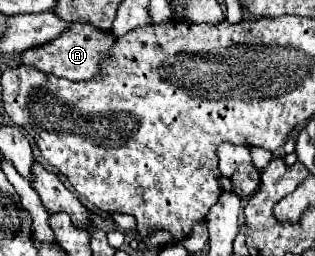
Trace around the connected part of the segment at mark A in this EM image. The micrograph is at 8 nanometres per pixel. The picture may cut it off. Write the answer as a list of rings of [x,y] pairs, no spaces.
[[[71,23],[69,31],[57,37],[53,43],[25,51],[21,55],[21,61],[23,65],[37,67],[39,71],[45,71],[57,77],[65,77],[71,81],[87,81],[99,73],[99,63],[103,55],[113,47],[113,43],[115,43],[115,37],[109,31],[95,29],[89,23]]]

